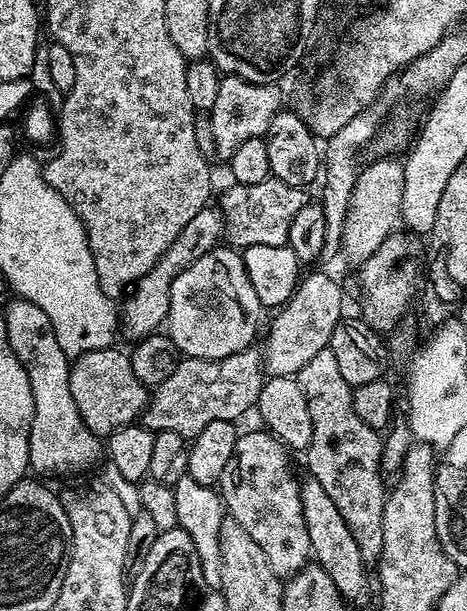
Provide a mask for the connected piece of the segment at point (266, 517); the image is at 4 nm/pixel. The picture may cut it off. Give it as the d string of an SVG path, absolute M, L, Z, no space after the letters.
M259 430L245 435L243 432L237 438L234 453L226 461L226 469L222 469L218 490L227 514L254 537L262 553L266 553L270 569L278 576L291 577L305 567L312 555L310 533L306 533L302 517L300 479L292 472L288 448L267 430Z

